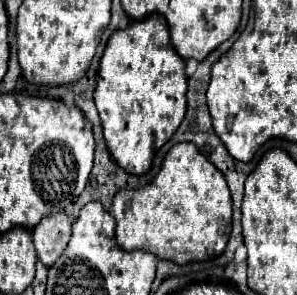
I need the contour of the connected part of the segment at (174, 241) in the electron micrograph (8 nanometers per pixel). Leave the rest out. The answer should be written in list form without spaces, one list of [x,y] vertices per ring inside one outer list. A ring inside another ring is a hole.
[[[177,143],[153,183],[143,189],[121,189],[111,213],[117,221],[117,243],[125,251],[145,249],[177,265],[223,255],[231,233],[231,193],[223,173],[193,143]]]

